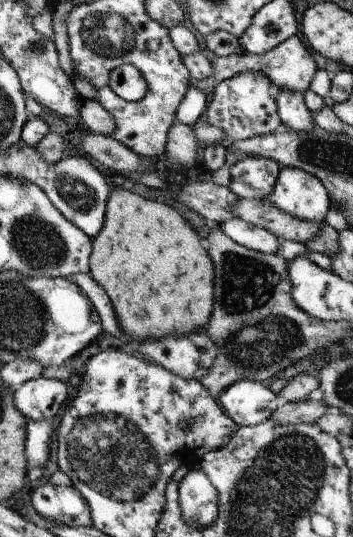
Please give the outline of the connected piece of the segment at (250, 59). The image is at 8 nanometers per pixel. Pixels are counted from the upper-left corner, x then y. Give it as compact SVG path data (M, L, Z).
M297 34L284 40L275 46L272 50L258 55L254 53L232 54L224 57L211 57L212 74L208 78L194 81L196 88L200 88L204 94L208 94L209 98L213 94L216 87L224 80L234 78L240 72L266 72L266 76L272 80L272 84L279 90L289 90L292 92L306 92L310 83L316 74L316 62L312 60L310 52L306 50L306 46L300 42Z

